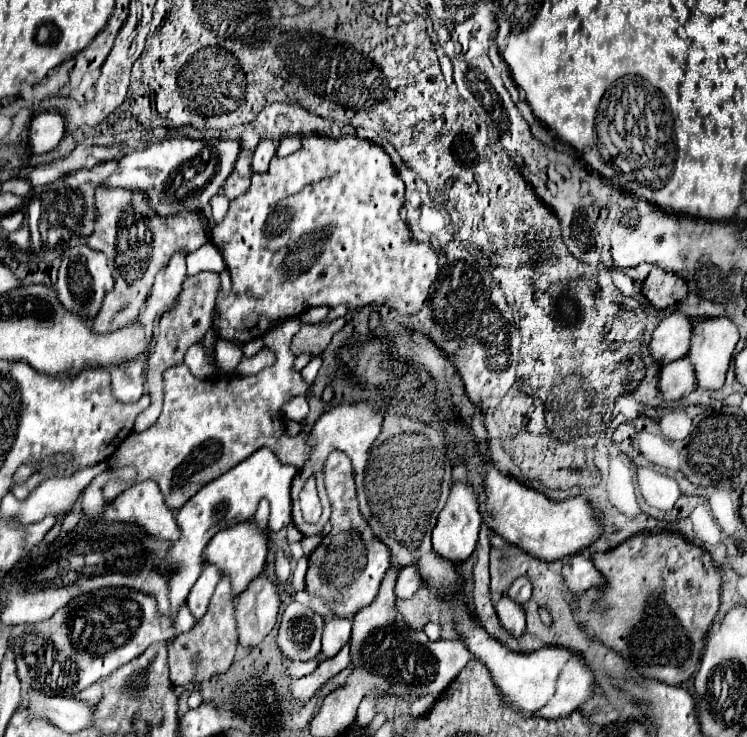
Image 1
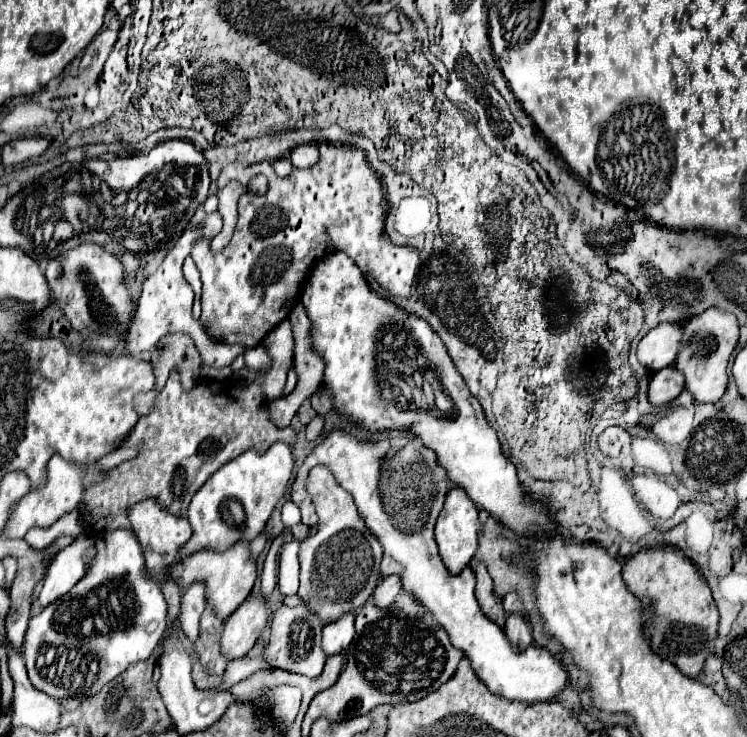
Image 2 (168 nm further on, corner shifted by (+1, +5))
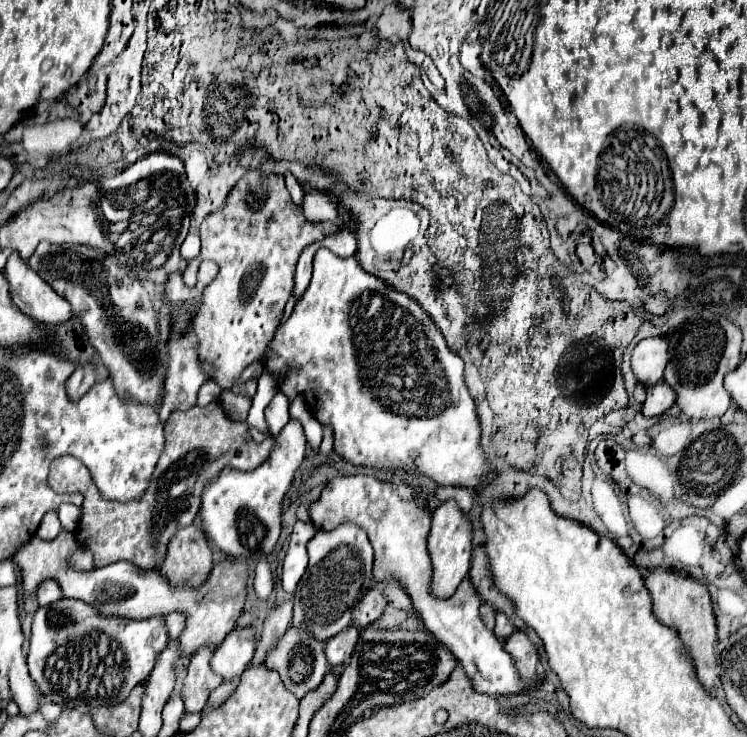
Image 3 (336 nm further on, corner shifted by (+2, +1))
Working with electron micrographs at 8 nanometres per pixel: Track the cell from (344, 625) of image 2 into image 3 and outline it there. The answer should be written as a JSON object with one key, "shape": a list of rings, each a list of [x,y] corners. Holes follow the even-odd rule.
{"shape":[[[350,625],[346,631],[334,635],[334,639],[326,641],[326,659],[330,665],[342,665],[350,659],[354,651],[354,643],[358,641],[358,627]]]}

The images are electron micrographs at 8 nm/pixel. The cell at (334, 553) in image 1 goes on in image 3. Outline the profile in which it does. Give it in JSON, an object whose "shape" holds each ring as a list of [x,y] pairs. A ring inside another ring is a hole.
{"shape":[[[344,521],[340,523],[334,531],[318,531],[310,541],[308,541],[308,555],[310,563],[306,567],[306,573],[302,575],[296,593],[294,593],[294,627],[306,627],[312,635],[318,635],[318,639],[328,641],[342,629],[346,629],[352,623],[352,613],[356,605],[362,601],[368,589],[374,587],[374,577],[372,577],[372,545],[368,541],[368,535],[362,527]]]}

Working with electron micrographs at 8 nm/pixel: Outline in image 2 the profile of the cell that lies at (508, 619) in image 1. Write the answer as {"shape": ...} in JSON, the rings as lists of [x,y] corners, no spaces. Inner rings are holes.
{"shape":[[[507,615],[505,635],[507,635],[507,639],[513,643],[515,649],[527,649],[527,647],[533,645],[531,627],[529,627],[529,623],[525,621],[523,615]]]}

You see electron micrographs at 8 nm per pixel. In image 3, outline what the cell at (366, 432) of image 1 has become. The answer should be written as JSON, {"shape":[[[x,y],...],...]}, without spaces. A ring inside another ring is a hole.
{"shape":[[[336,475],[328,479],[318,501],[310,505],[308,515],[314,527],[326,531],[334,529],[340,521],[352,521],[366,529],[368,539],[374,547],[376,581],[394,579],[404,587],[426,629],[436,639],[440,639],[440,643],[450,647],[458,663],[464,667],[466,675],[474,679],[478,691],[488,695],[512,695],[526,691],[526,683],[522,683],[524,679],[516,671],[516,663],[506,653],[504,643],[480,619],[478,609],[482,599],[472,581],[464,579],[458,591],[448,599],[438,599],[432,595],[432,567],[426,549],[432,511],[428,509],[428,501],[418,499],[414,487],[406,483],[380,481],[370,475]]]}

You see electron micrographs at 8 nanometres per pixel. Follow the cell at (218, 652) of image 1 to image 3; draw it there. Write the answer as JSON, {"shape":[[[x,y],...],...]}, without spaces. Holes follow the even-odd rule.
{"shape":[[[212,645],[200,647],[188,663],[188,675],[184,679],[182,697],[186,703],[186,713],[198,713],[204,709],[210,691],[214,691],[224,679],[210,669],[210,659],[214,655]]]}

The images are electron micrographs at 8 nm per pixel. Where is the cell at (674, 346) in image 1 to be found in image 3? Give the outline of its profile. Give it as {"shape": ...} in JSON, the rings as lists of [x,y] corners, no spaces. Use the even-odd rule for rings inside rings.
{"shape":[[[648,337],[642,339],[632,353],[632,371],[638,381],[646,387],[662,381],[664,367],[668,363],[668,339],[666,337]]]}

